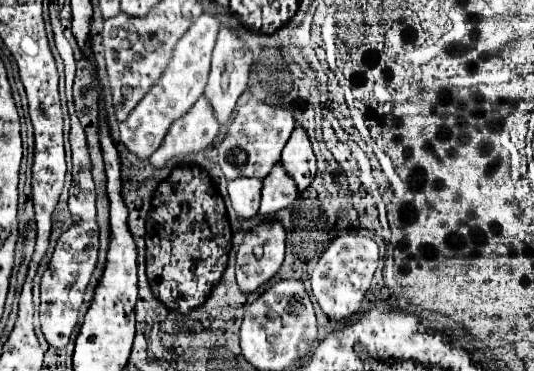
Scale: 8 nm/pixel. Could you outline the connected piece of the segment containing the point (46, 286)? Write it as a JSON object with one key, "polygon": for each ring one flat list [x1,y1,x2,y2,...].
{"polygon":[[67,99,67,103,69,103,69,115,71,115,69,141,73,151,73,183,69,187,69,213,73,217,73,225,67,231,63,231,61,237,57,239,53,257,49,261,49,271,41,275,41,331,47,343,55,349,63,349,69,343,69,337,77,323,79,307,83,303,85,287,97,263,97,249,99,249,99,227,95,221,95,185,91,177,87,139,75,115,73,99]]}

